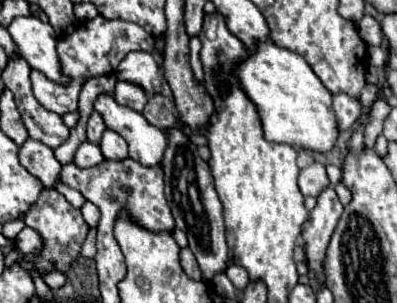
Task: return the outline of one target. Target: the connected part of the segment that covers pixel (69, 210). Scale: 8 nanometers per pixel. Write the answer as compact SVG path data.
M44 188L40 192L40 198L36 200L36 204L24 214L24 222L26 222L26 226L38 230L44 238L44 250L34 258L26 256L26 260L32 260L40 274L46 274L50 268L66 272L70 268L72 260L80 254L80 248L88 234L88 224L84 222L80 210L74 208L58 190Z

